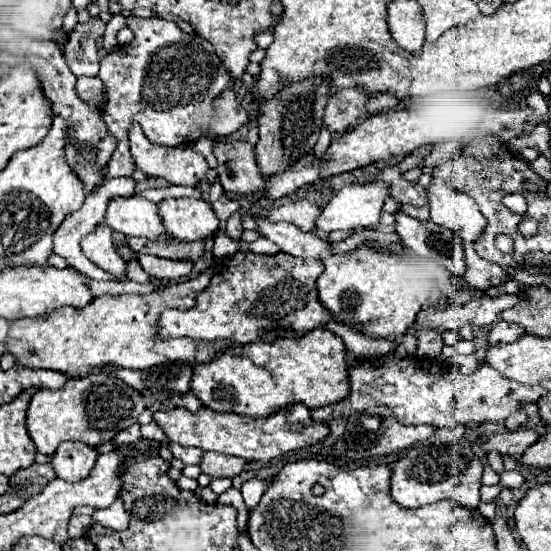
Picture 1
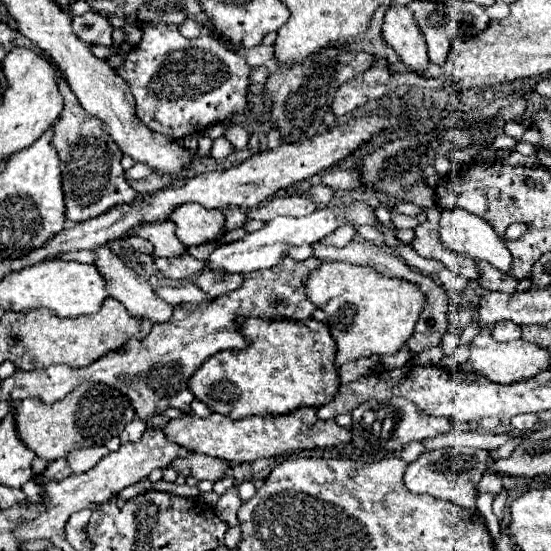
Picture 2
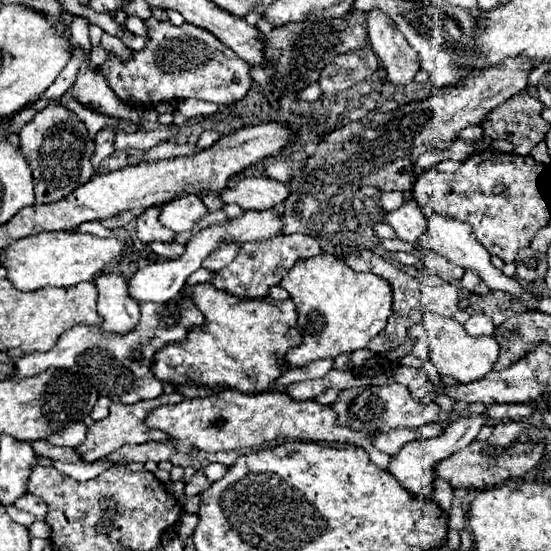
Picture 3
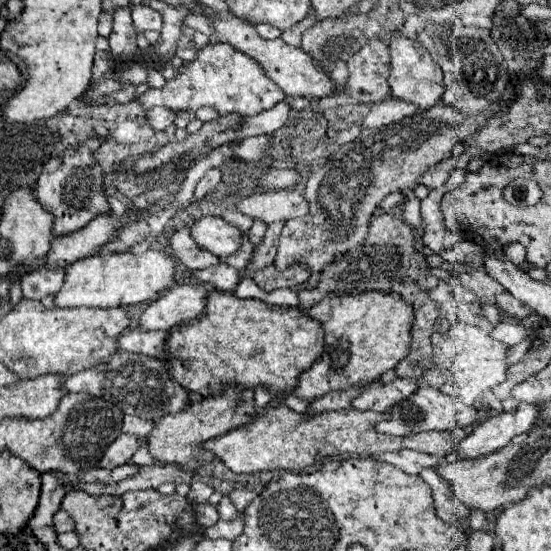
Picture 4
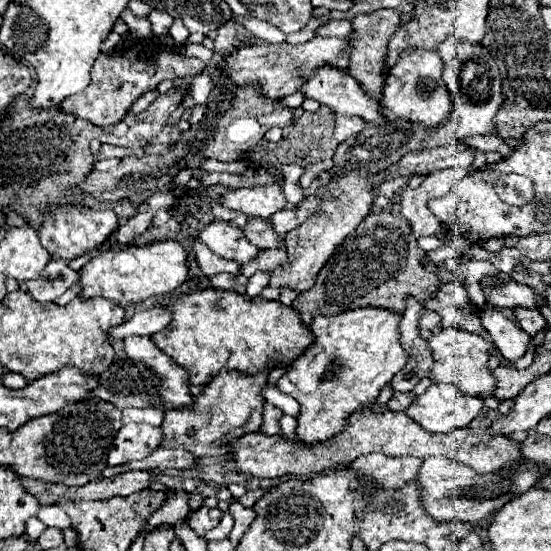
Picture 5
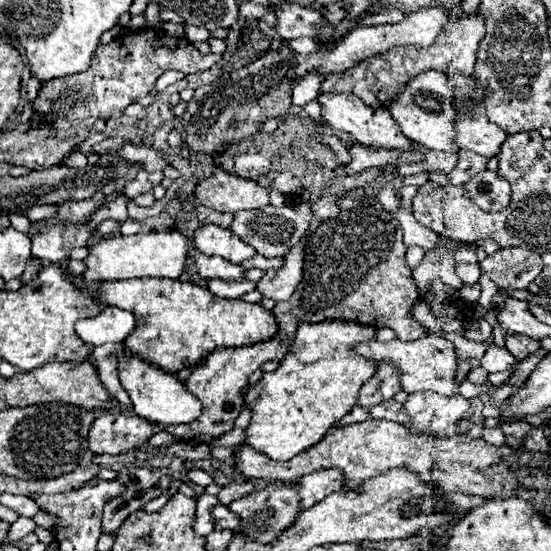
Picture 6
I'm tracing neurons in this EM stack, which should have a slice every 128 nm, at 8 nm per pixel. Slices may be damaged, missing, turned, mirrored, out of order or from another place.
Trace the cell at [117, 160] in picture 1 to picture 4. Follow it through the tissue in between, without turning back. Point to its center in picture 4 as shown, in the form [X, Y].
[231, 82]

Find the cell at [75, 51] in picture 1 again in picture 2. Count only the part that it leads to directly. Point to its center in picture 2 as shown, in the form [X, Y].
[95, 30]

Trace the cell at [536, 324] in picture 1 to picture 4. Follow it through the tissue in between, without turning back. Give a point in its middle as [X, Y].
[550, 336]

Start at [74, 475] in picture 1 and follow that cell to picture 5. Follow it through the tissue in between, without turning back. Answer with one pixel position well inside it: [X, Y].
[135, 442]

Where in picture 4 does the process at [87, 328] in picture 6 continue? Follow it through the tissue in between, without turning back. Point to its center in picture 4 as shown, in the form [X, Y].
[180, 303]

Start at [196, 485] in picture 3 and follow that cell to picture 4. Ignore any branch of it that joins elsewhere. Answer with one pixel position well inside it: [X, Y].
[242, 500]

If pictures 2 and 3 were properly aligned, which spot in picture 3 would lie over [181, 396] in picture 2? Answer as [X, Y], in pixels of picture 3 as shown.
[151, 377]

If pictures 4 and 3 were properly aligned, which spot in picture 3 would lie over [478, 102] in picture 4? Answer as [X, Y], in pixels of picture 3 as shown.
[458, 94]

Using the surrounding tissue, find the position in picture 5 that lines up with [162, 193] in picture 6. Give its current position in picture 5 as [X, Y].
[173, 199]

